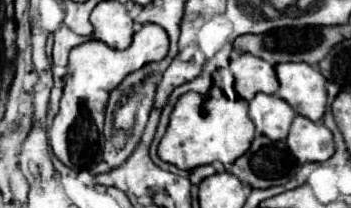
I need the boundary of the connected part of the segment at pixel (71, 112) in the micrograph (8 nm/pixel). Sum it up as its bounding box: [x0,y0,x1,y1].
[47,24,169,170]

